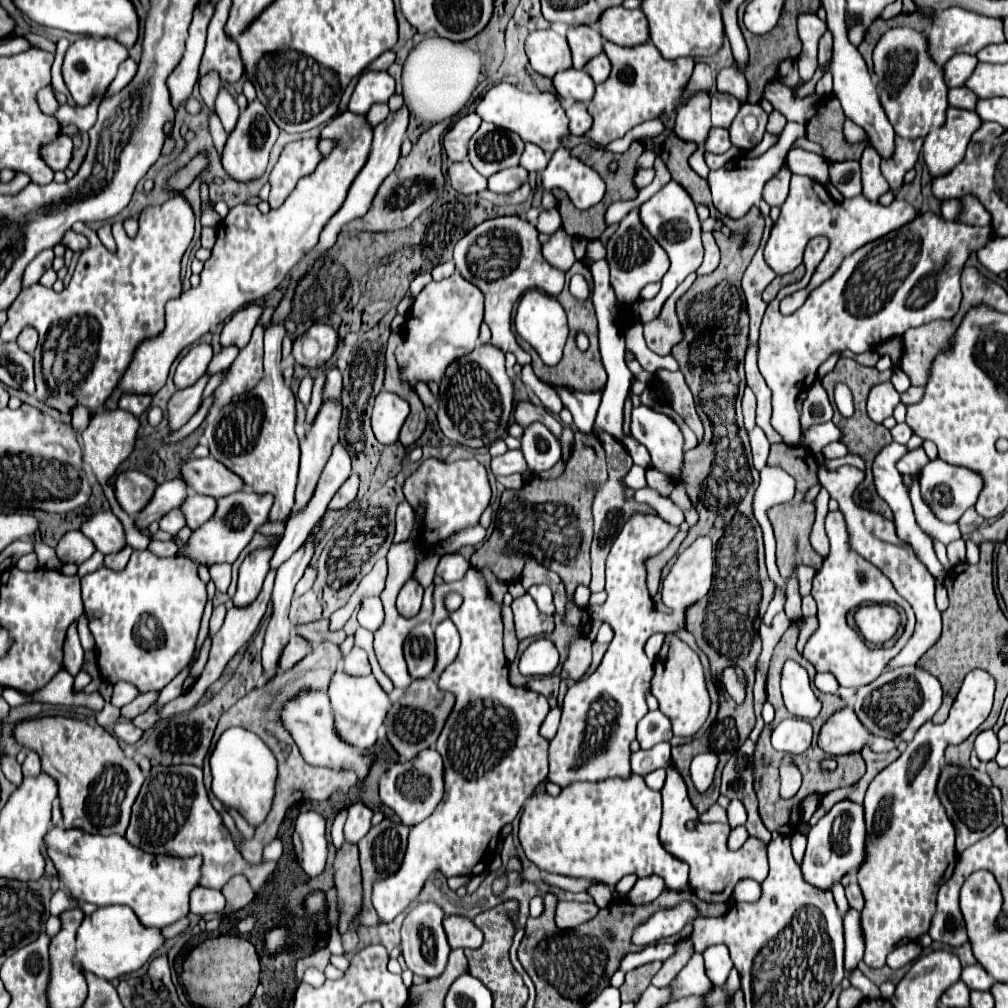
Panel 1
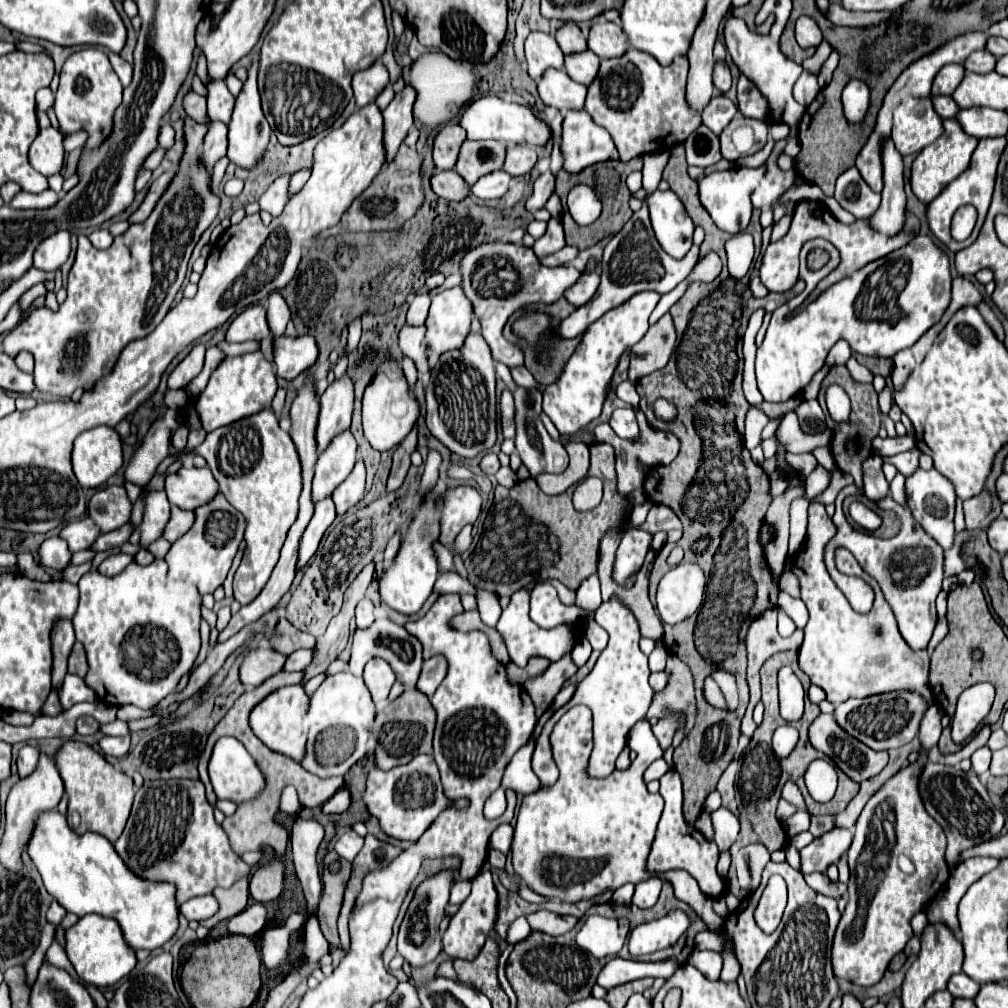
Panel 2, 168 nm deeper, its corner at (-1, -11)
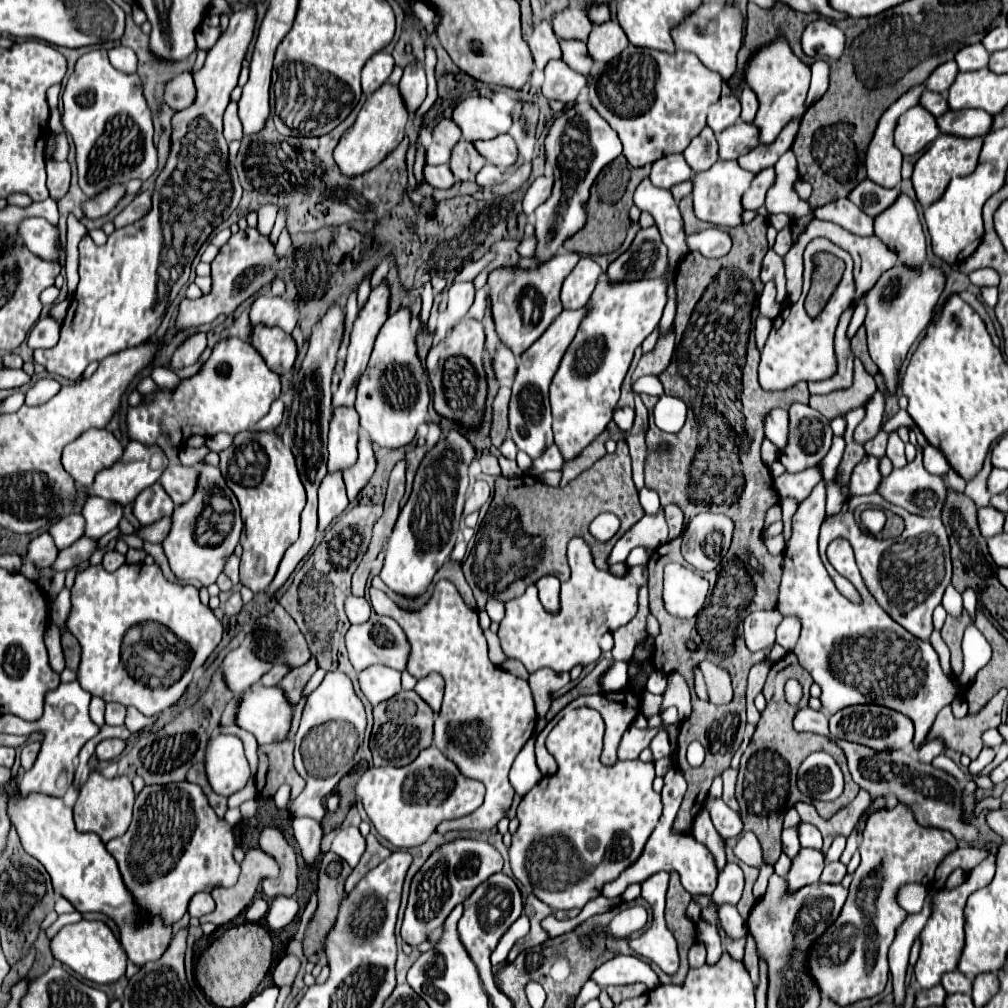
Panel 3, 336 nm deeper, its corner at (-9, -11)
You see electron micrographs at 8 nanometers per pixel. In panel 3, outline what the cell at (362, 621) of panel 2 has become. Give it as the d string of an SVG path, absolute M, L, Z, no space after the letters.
M350 595L344 601L344 611L346 611L346 617L348 617L350 623L364 623L370 617L372 607L364 597Z

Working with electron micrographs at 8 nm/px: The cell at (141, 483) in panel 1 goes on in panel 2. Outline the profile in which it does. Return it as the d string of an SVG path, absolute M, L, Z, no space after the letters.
M110 485L100 489L88 501L88 513L90 519L94 519L94 523L102 529L102 533L108 533L130 521L132 501L128 499L124 487Z

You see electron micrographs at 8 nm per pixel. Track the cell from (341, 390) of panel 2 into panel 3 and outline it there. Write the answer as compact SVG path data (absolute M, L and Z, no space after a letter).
M384 279L378 287L374 287L370 291L370 297L368 301L364 303L364 307L360 309L356 321L354 321L354 327L352 327L352 333L350 333L350 345L348 345L348 357L346 357L346 367L344 367L344 377L340 379L340 387L338 391L334 393L332 397L332 405L334 407L352 407L354 405L354 399L356 399L356 385L358 385L358 379L362 375L362 371L366 369L366 363L370 359L370 353L372 353L372 345L374 345L374 339L380 331L380 327L384 325L384 321L388 319L388 303L390 303L390 287L388 287L388 281Z

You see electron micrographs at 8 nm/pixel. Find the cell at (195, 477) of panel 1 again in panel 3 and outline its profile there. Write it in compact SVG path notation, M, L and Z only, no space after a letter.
M170 463L166 467L166 471L162 473L160 485L170 495L174 505L182 505L182 503L186 503L192 497L194 489L196 489L196 479L198 479L196 467Z

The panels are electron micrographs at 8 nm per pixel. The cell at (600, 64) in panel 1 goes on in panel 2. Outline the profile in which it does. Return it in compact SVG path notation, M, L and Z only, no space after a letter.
M592 51L574 53L574 55L566 55L566 65L564 67L566 67L566 73L574 81L578 81L582 85L590 85L594 81L594 75L598 75L600 59Z

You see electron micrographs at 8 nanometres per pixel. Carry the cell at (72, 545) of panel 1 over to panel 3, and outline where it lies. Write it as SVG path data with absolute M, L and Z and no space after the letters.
M40 533L38 537L34 537L30 543L28 543L28 553L26 553L32 563L40 569L44 567L50 567L58 555L58 549L52 541L52 537L48 533Z

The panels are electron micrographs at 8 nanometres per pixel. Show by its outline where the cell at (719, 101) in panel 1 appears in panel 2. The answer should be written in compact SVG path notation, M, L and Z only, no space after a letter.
M724 95L714 97L714 99L708 103L708 107L702 111L702 123L704 123L712 133L720 135L720 133L724 131L724 127L734 119L736 111L738 111L736 105L734 105L728 97L724 97Z

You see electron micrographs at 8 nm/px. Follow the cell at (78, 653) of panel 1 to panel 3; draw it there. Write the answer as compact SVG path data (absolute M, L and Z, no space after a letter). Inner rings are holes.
M78 681L60 683L54 691L46 693L44 715L38 721L34 721L36 729L44 735L42 749L40 749L38 759L32 765L32 769L28 769L20 781L22 795L28 795L34 791L34 793L46 793L46 795L54 795L54 797L64 797L64 793L68 791L68 787L74 781L74 771L76 771L74 759L78 757L78 751L84 747L86 741L90 741L100 731L88 715L90 699L92 699L92 695L86 689L82 689ZM66 707L72 707L70 719L64 715Z

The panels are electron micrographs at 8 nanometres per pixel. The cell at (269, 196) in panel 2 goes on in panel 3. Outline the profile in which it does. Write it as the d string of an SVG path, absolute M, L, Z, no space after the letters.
M266 205L258 211L258 227L256 229L260 235L270 235L276 215L278 215L278 207L274 207L274 205Z

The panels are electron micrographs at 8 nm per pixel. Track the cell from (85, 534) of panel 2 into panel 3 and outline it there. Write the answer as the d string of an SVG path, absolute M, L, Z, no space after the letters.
M72 513L72 515L66 515L62 517L60 521L56 521L48 533L52 535L54 539L54 545L58 549L64 549L64 547L70 547L76 539L80 539L84 535L84 519L82 515L78 513Z

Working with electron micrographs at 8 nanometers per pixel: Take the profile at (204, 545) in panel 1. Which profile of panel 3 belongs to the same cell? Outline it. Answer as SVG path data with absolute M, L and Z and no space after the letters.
M200 461L198 465L198 489L192 499L178 505L172 515L170 535L162 541L164 555L172 573L178 579L198 579L202 585L216 583L216 577L222 573L224 561L232 555L234 547L240 541L242 519L240 507L232 491L224 489L224 477L218 467L206 465Z

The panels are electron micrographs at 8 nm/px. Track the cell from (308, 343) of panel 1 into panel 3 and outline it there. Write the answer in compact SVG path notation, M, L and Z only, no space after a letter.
M254 325L250 333L250 345L262 355L274 373L288 375L292 371L296 359L296 343L282 329Z

